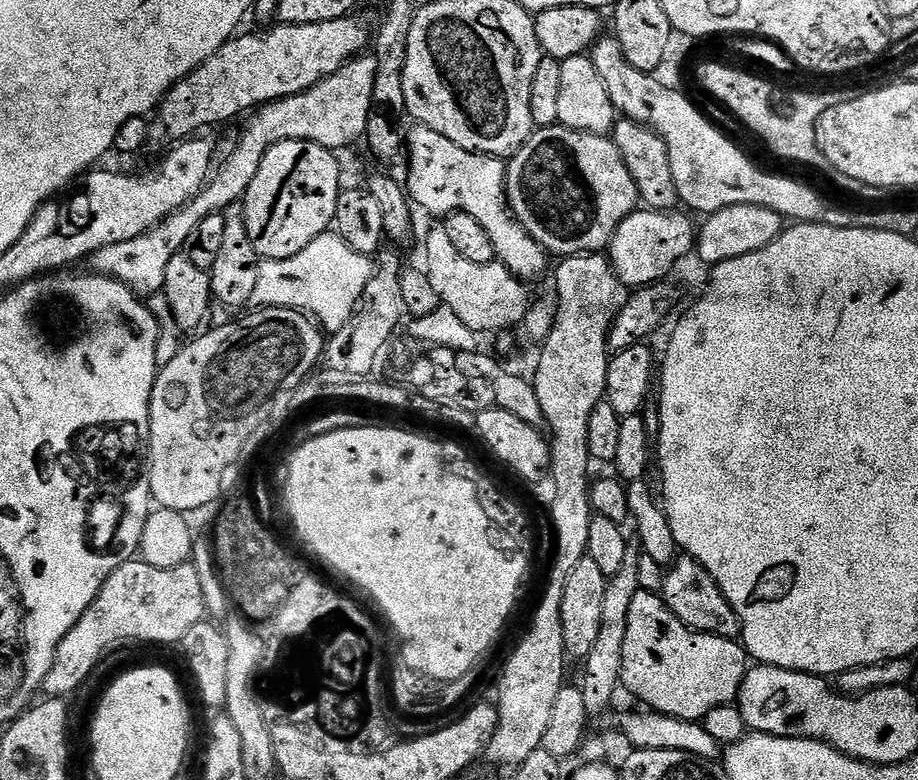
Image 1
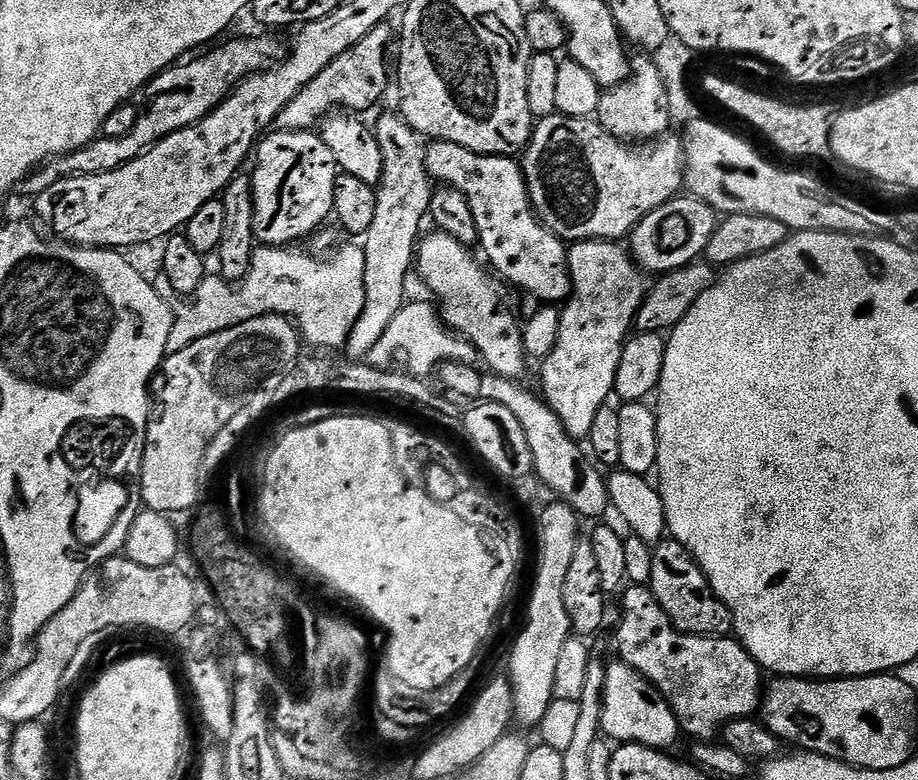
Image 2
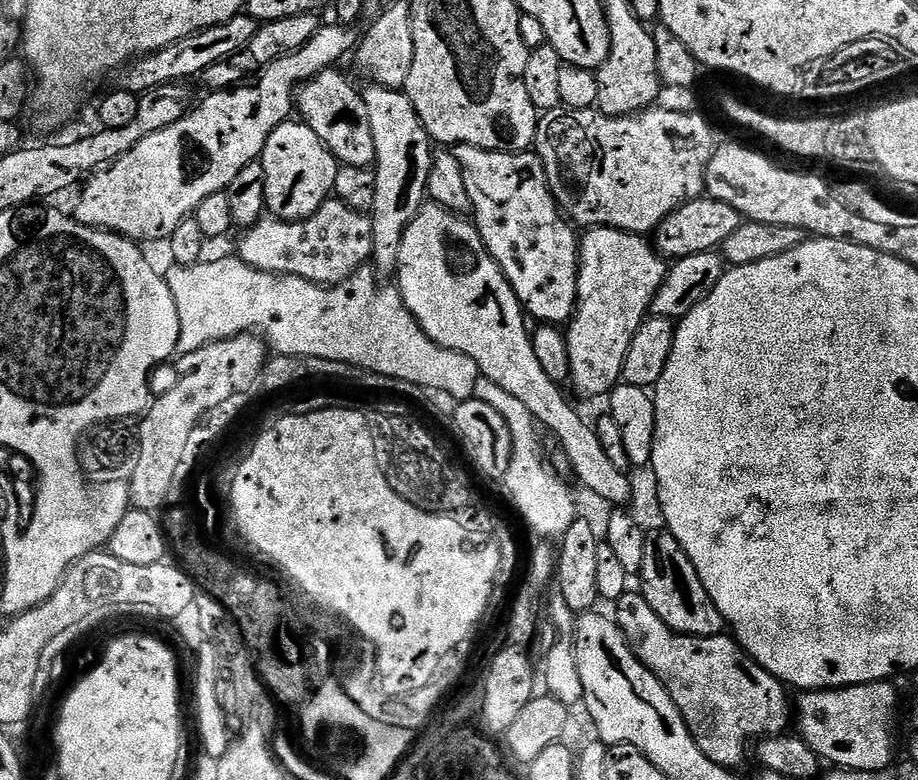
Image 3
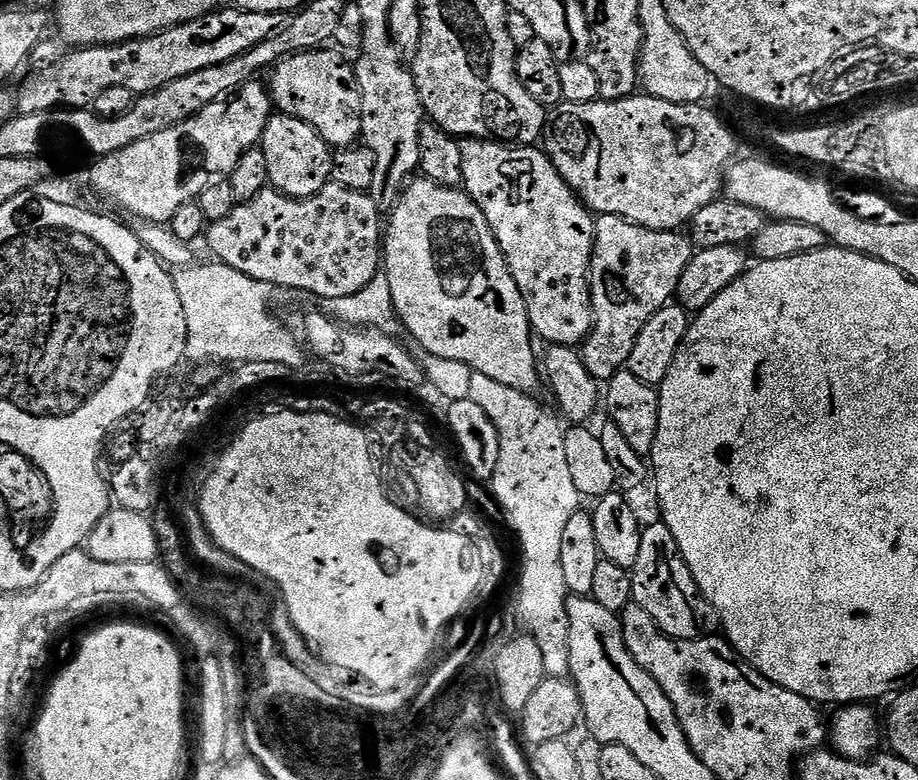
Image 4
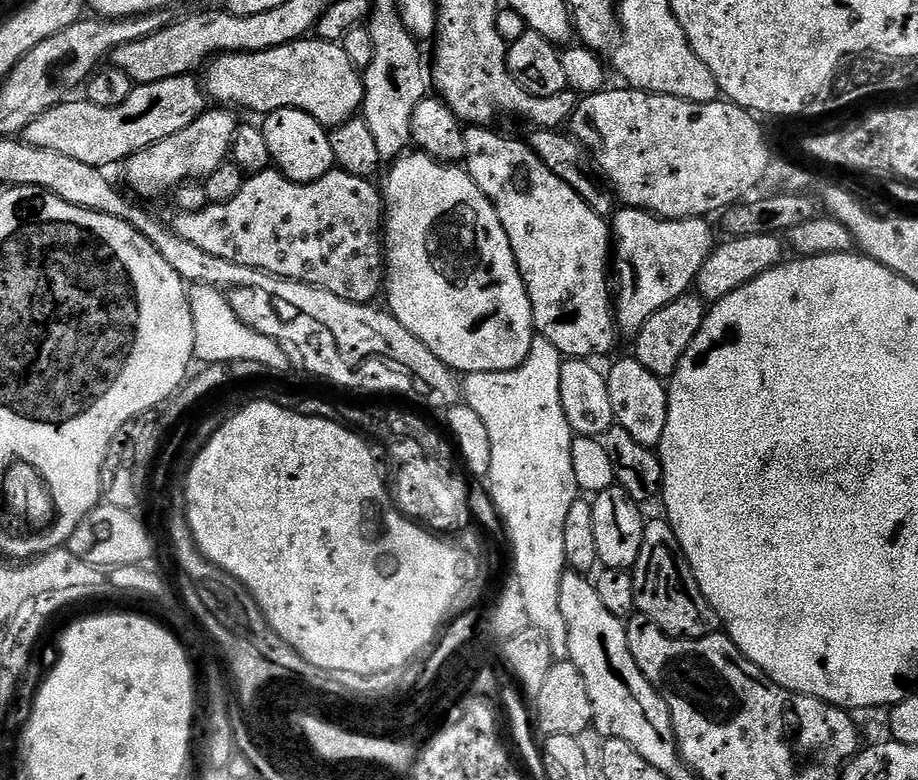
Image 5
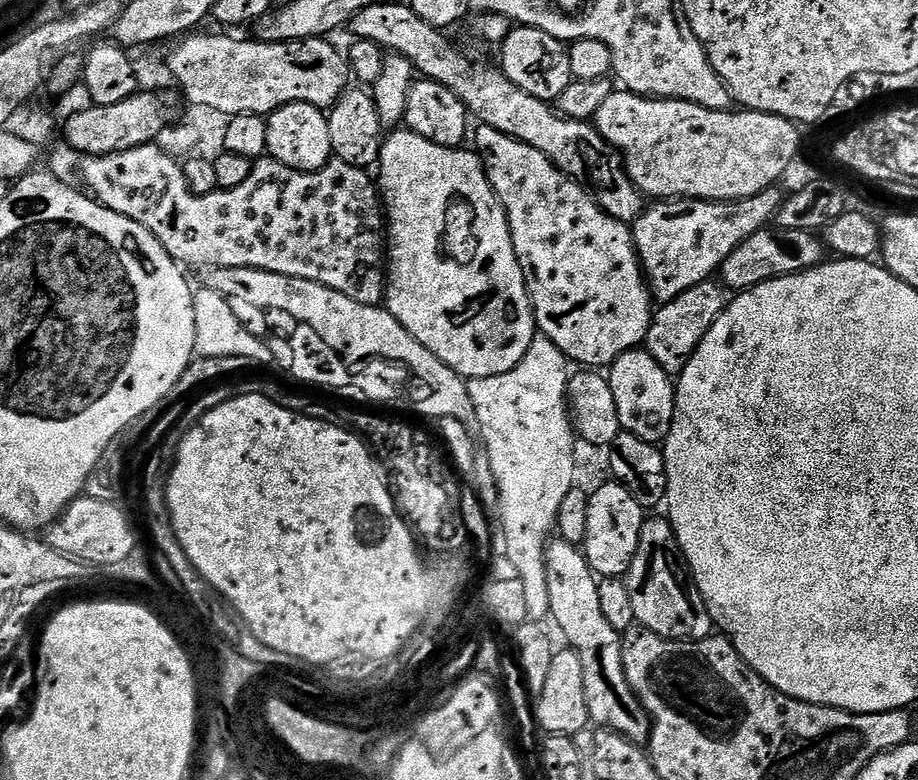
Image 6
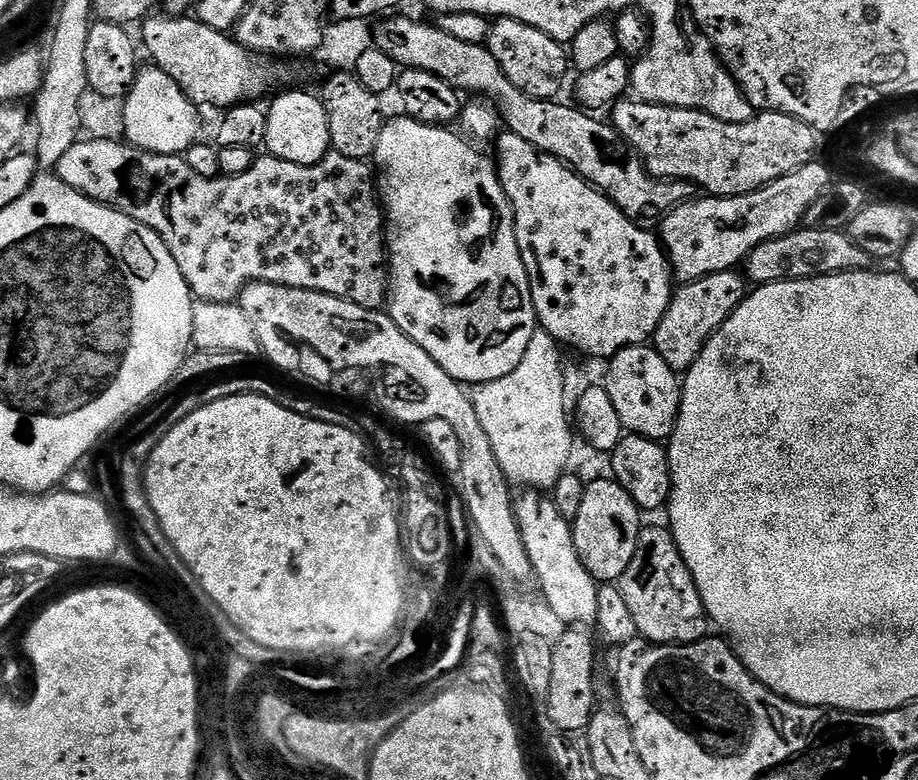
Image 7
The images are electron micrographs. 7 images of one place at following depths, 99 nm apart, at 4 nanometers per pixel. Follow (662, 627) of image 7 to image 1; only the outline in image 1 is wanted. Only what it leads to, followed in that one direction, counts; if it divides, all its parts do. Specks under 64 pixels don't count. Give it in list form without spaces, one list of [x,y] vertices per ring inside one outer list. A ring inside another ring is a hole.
[[[687,554],[677,555],[664,574],[662,595],[666,606],[678,619],[694,632],[709,632],[712,636],[724,636],[736,640],[740,636],[740,619],[714,582],[714,578],[697,560]]]

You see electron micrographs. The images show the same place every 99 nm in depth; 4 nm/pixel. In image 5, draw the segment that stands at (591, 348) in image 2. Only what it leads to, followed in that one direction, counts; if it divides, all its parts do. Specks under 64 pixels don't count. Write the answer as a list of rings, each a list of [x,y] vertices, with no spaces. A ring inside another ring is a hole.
[[[624,206],[621,209],[610,220],[610,287],[619,335],[635,338],[655,312],[685,295],[695,285],[696,275],[702,270],[718,240],[712,237],[712,228],[704,218],[665,220],[663,216],[644,212],[641,208]]]

